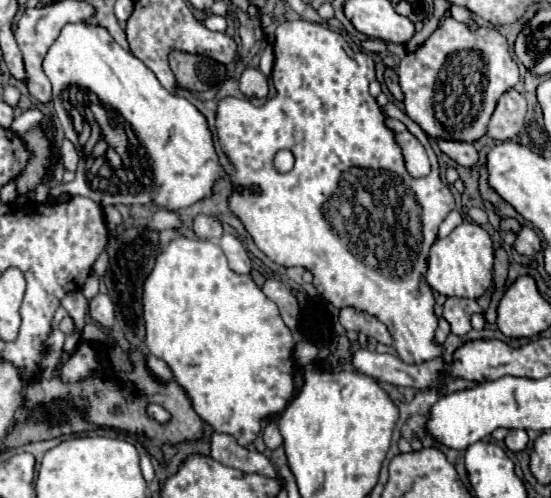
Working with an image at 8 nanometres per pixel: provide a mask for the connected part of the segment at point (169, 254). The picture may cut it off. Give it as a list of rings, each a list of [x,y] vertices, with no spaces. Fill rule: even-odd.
[[[176,238],[156,258],[154,270],[150,272],[150,276],[144,282],[144,296],[142,296],[142,302],[144,302],[144,322],[146,322],[146,346],[148,346],[150,354],[154,354],[156,358],[160,358],[160,360],[164,360],[168,364],[168,368],[174,374],[174,380],[188,394],[194,412],[198,412],[198,416],[206,424],[210,424],[216,432],[234,436],[240,446],[248,446],[258,436],[260,422],[264,418],[268,418],[268,416],[280,414],[288,406],[288,398],[292,398],[292,394],[294,394],[294,380],[292,380],[292,372],[294,372],[294,360],[292,360],[294,340],[292,340],[292,334],[286,328],[286,324],[280,320],[280,312],[278,312],[276,304],[272,304],[272,300],[268,300],[262,294],[262,290],[254,284],[254,280],[250,276],[234,274],[228,268],[224,252],[218,246],[210,246],[210,244],[214,244],[214,242],[210,242],[210,240],[194,240],[194,238]]]

